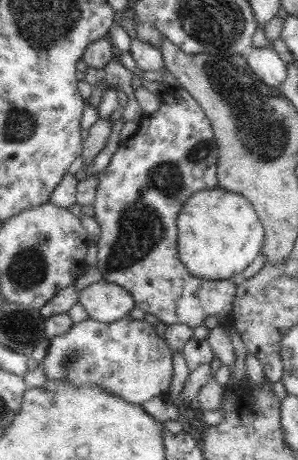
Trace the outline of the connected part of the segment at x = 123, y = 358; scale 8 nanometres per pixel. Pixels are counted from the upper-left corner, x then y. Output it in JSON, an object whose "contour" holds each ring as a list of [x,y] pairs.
{"contour":[[[126,316],[123,320],[108,323],[92,317],[75,323],[66,335],[49,339],[49,348],[43,365],[50,380],[73,381],[76,385],[103,385],[108,391],[126,397],[136,405],[144,405],[154,397],[167,396],[174,383],[174,355],[168,341],[158,335],[155,325],[145,320]]]}

